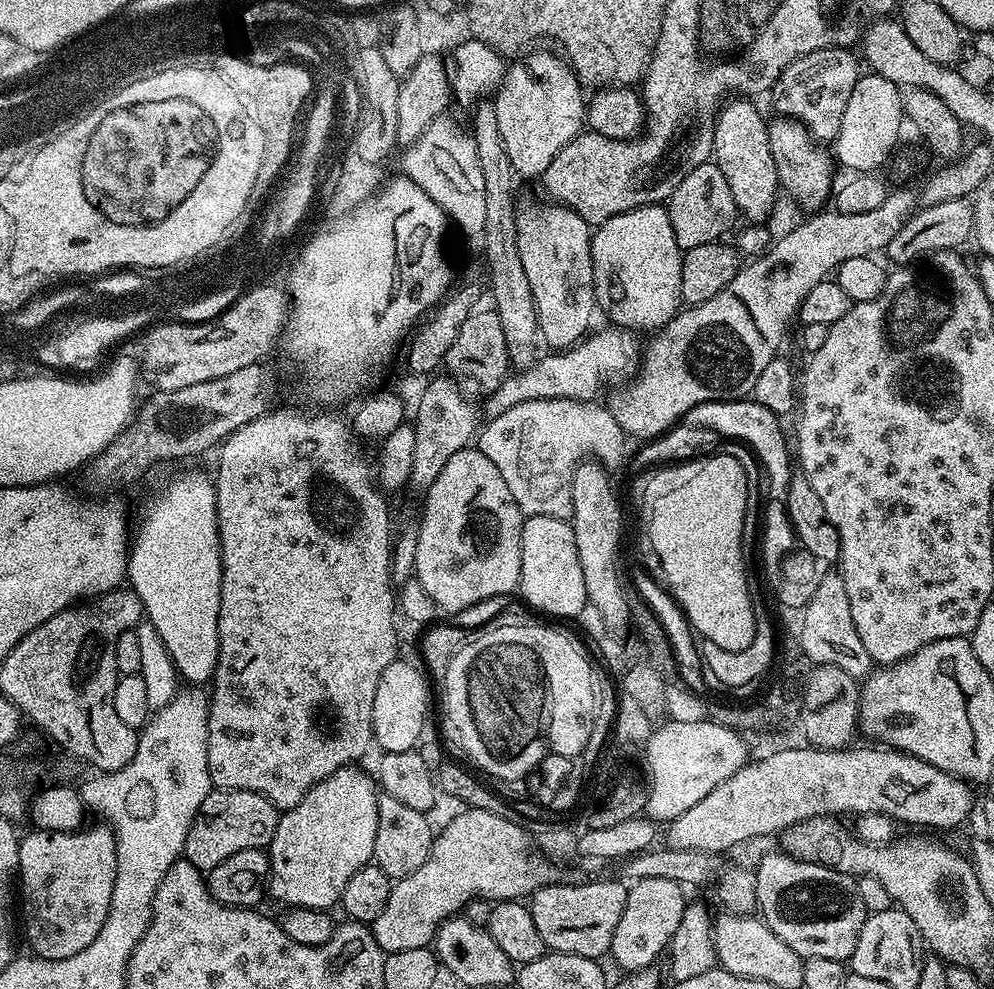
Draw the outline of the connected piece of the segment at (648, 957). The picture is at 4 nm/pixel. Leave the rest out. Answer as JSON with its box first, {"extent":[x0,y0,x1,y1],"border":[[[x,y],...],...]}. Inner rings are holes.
{"extent":[610,878,685,973],"border":[[[642,878],[629,887],[626,898],[626,910],[622,910],[622,918],[618,918],[618,930],[614,930],[614,938],[610,949],[610,957],[625,973],[641,972],[643,968],[651,968],[656,959],[665,955],[674,930],[682,922],[685,889],[678,882],[670,882],[670,878]]]}

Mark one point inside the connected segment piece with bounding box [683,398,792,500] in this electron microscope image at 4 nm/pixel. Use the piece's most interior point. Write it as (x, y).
(745, 421)

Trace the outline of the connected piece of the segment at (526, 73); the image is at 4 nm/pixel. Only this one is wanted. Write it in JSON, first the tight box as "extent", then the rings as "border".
{"extent":[494,51,586,177],"border":[[[529,51],[521,64],[507,69],[504,83],[494,96],[498,114],[498,131],[502,133],[502,142],[506,142],[506,154],[510,154],[510,166],[517,177],[543,177],[546,166],[554,162],[558,150],[579,136],[586,124],[586,96],[583,96],[580,79],[573,72],[567,59],[555,56],[552,52]]]}

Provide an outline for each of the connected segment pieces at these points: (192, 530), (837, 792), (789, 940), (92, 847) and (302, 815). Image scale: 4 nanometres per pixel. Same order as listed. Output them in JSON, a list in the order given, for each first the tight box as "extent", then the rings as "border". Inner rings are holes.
[{"extent":[126,472,224,686],"border":[[[184,472],[181,476],[174,477],[165,488],[158,489],[145,502],[144,517],[140,520],[140,529],[137,532],[135,529],[134,539],[130,544],[126,580],[130,585],[131,591],[136,592],[142,602],[147,623],[152,624],[154,630],[158,630],[158,638],[162,638],[162,642],[174,662],[179,679],[181,681],[189,680],[192,683],[189,685],[192,686],[207,685],[216,672],[216,663],[218,662],[218,614],[220,613],[220,591],[222,590],[223,569],[224,563],[222,562],[222,554],[220,553],[220,527],[218,526],[218,518],[216,517],[216,485],[213,477],[209,473],[207,476],[204,472]]]},{"extent":[667,746,973,854],"border":[[[811,746],[803,747],[804,748],[784,748],[781,752],[772,752],[769,756],[762,757],[761,760],[753,759],[751,762],[743,764],[729,780],[722,782],[718,786],[714,786],[714,790],[710,790],[710,794],[706,794],[706,798],[702,798],[702,802],[694,802],[694,806],[690,806],[690,810],[686,810],[679,818],[671,821],[671,823],[667,825],[667,847],[673,848],[674,850],[698,850],[699,852],[724,854],[727,848],[732,848],[735,844],[742,843],[743,840],[756,840],[759,836],[774,835],[773,837],[775,837],[777,834],[782,834],[787,828],[793,828],[795,824],[800,824],[804,820],[813,820],[816,816],[840,814],[836,812],[855,811],[854,813],[856,814],[876,813],[878,815],[889,816],[893,821],[899,822],[900,824],[901,822],[904,824],[921,824],[924,828],[956,828],[972,812],[971,790],[973,791],[973,789],[970,787],[969,781],[960,780],[957,776],[951,776],[948,772],[938,770],[934,766],[922,762],[917,756],[908,755],[907,752],[885,750],[880,746],[872,746],[876,748],[856,748],[857,746],[849,746],[846,748],[830,748],[827,750],[823,748],[813,748]]]},{"extent":[755,850,866,962],"border":[[[783,850],[768,852],[760,860],[760,865],[755,865],[756,885],[758,898],[756,906],[759,915],[765,924],[790,946],[790,950],[797,952],[802,958],[834,958],[845,962],[851,961],[854,946],[858,944],[858,934],[864,925],[866,915],[862,906],[862,898],[858,898],[856,880],[836,872],[825,864],[815,864],[790,856]]]},{"extent":[18,824,116,960],"border":[[[100,824],[93,828],[84,826],[74,832],[32,830],[28,837],[20,840],[18,900],[19,903],[20,900],[24,903],[24,932],[28,935],[29,946],[33,948],[29,949],[39,959],[61,960],[78,954],[78,950],[86,950],[86,946],[98,938],[102,922],[106,922],[106,914],[110,910],[110,894],[114,894],[116,838],[106,834],[105,825]]]},{"extent":[268,766,378,909],"border":[[[360,766],[339,768],[330,778],[318,782],[302,798],[298,806],[287,809],[281,815],[278,826],[274,830],[274,838],[270,845],[272,874],[268,877],[268,892],[284,906],[294,908],[331,909],[339,905],[342,890],[346,890],[346,882],[362,870],[364,864],[372,860],[374,854],[374,834],[378,834],[378,784],[371,775],[360,769]]]}]

